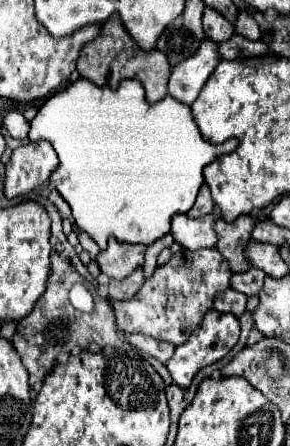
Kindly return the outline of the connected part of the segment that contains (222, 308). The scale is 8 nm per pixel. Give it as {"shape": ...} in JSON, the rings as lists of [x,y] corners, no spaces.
{"shape":[[[227,289],[227,291],[221,291],[219,295],[215,295],[213,309],[219,313],[233,313],[239,317],[245,311],[245,303],[247,303],[247,297],[243,293]]]}

